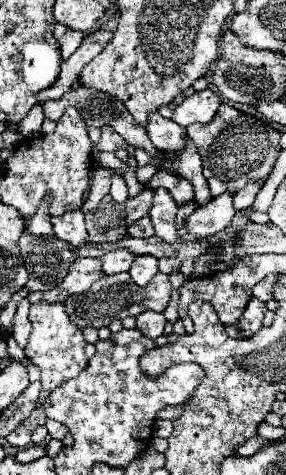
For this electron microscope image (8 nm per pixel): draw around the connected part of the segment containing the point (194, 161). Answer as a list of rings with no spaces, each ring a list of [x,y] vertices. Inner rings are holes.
[[[187,139],[185,153],[181,153],[181,157],[177,157],[177,153],[169,153],[169,157],[173,157],[173,169],[179,171],[179,177],[189,179],[191,185],[195,187],[197,203],[205,205],[207,201],[211,201],[213,195],[211,195],[211,191],[207,187],[207,179],[201,173],[201,157],[199,157],[195,145]]]

